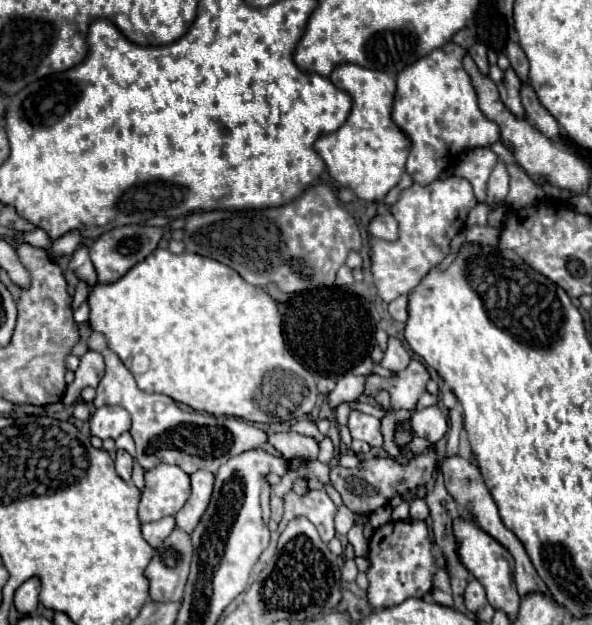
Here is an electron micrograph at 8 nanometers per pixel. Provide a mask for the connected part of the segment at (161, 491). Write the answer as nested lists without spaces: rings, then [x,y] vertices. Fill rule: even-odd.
[[[161,463],[153,469],[147,469],[143,497],[139,503],[141,523],[175,515],[189,499],[189,493],[189,475],[181,467]]]

